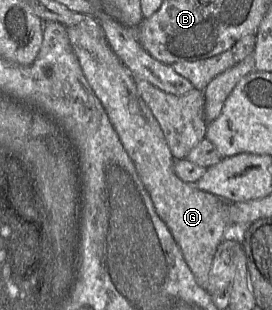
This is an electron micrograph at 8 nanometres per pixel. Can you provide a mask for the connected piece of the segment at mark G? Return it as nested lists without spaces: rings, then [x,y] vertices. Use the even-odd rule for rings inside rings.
[[[86,16],[80,23],[65,27],[83,73],[133,161],[156,213],[180,247],[196,282],[206,290],[217,247],[231,233],[223,219],[223,204],[232,201],[199,190],[196,183],[184,182],[176,176],[175,159],[158,121],[140,96],[133,75],[109,46],[96,19]]]

